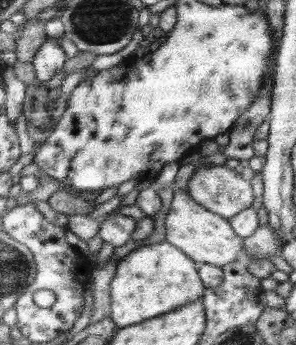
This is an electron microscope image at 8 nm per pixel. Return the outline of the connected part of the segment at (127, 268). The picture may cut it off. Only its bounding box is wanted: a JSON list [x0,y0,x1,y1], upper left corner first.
[112,241,206,329]

